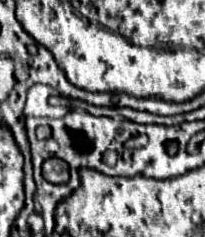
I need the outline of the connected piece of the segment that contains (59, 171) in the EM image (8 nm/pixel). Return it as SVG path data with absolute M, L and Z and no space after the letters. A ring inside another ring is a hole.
M46 159L42 163L42 177L50 183L68 183L68 163L62 159Z

